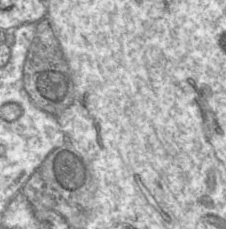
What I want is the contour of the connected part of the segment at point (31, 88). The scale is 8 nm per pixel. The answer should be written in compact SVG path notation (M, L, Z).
M47 19L36 25L36 33L29 47L23 68L23 84L36 107L57 116L74 100L74 84L69 66L63 56L59 42Z

